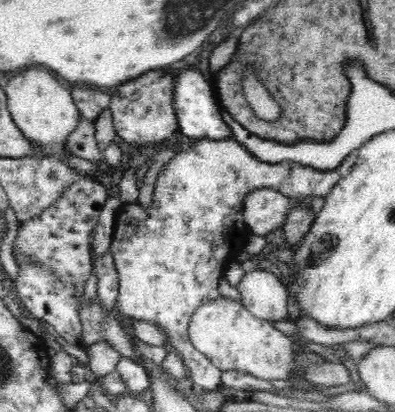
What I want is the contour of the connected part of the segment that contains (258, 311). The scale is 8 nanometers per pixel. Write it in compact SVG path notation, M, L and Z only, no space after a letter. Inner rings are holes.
M259 268L245 273L237 289L240 303L258 319L269 322L287 319L286 291L272 272Z

